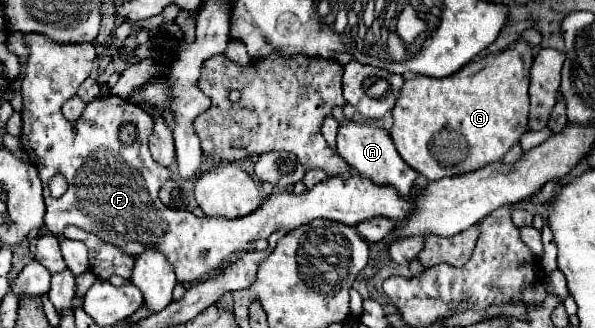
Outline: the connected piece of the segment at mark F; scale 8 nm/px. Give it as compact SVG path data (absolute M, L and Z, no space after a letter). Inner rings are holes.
M35 33L25 35L25 39L27 39L27 47L29 47L29 57L27 57L23 85L21 85L21 93L23 93L21 143L31 159L31 163L35 163L35 167L41 175L41 181L43 181L43 197L45 197L45 207L47 207L45 227L57 237L63 235L63 229L67 225L75 225L75 227L81 227L81 229L101 237L107 243L119 247L121 251L129 253L131 257L147 251L147 249L157 249L175 267L179 283L193 283L193 281L201 281L205 275L213 273L219 265L223 265L227 259L233 259L237 253L241 255L245 251L251 251L253 243L257 239L267 239L277 229L283 229L289 233L305 223L311 223L313 219L329 219L329 221L345 223L349 227L355 227L357 223L361 223L365 219L373 219L373 217L405 221L415 209L415 197L419 195L417 185L413 185L411 193L407 197L403 197L395 191L395 187L375 185L371 179L365 179L361 175L327 177L325 181L317 183L313 189L303 191L301 195L273 193L261 203L261 207L257 211L253 211L253 215L245 215L241 219L195 217L188 210L169 209L159 201L159 189L171 177L171 173L169 173L169 169L165 169L157 161L153 161L153 157L149 153L147 139L153 131L153 119L145 111L141 111L137 105L133 105L129 101L123 101L121 97L105 95L105 97L97 97L95 101L91 101L87 105L87 111L83 113L83 117L77 123L69 123L67 119L63 119L61 112L63 103L76 95L81 82L89 77L91 69L94 68L94 61L97 59L95 45L93 43L61 45L43 35L35 35ZM129 123L135 125L137 135L131 145L125 145L119 139L119 127L129 125ZM55 175L63 175L69 183L69 191L59 199L53 199L47 189L49 179Z

